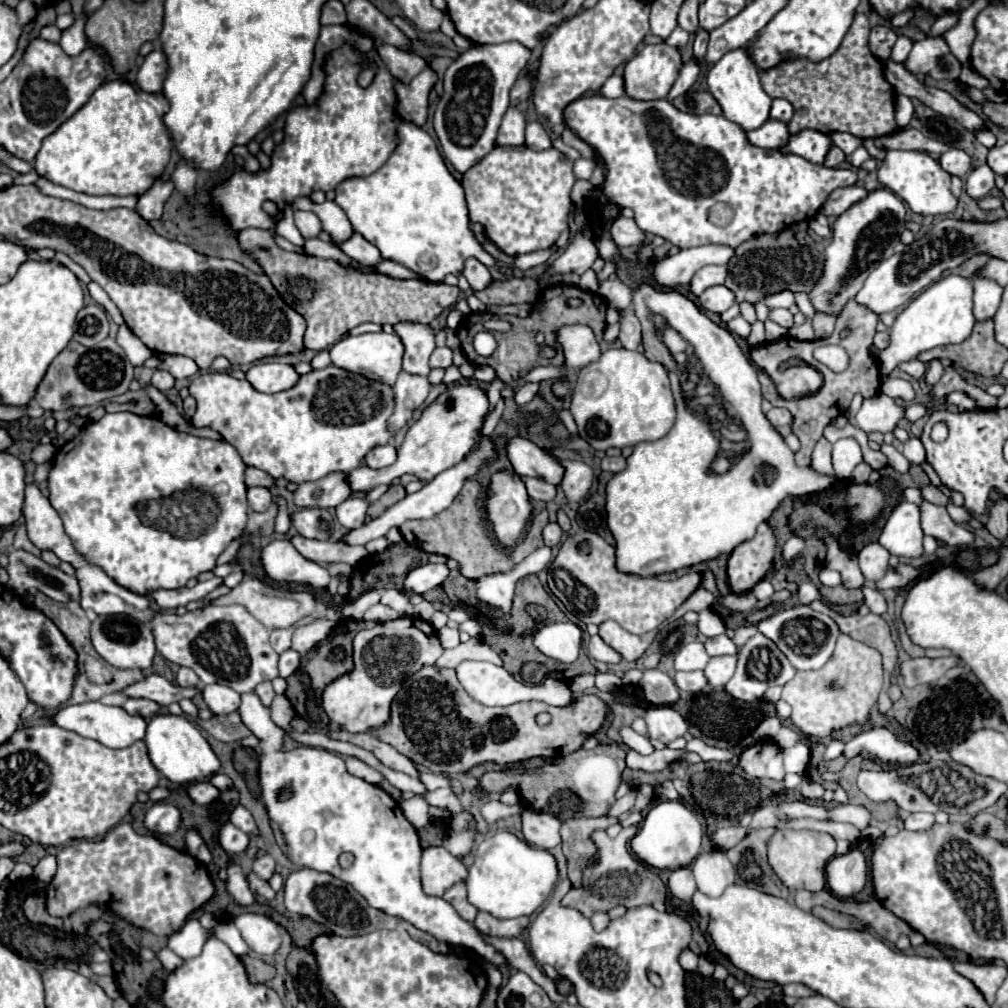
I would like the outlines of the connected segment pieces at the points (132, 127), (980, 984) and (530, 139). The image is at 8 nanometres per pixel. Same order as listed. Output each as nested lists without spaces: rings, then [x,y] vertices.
[[[114,79],[102,83],[90,101],[66,119],[54,133],[50,133],[34,159],[34,169],[40,177],[88,195],[142,195],[154,179],[158,179],[170,159],[170,131],[164,125],[164,115],[170,109],[162,93],[146,93],[140,87]]]
[[[954,961],[954,969],[978,987],[978,991],[982,993],[982,997],[986,999],[988,1005],[994,1003],[994,995],[996,995],[998,987],[1002,985],[1002,981],[1006,979],[1006,965],[1000,965],[1000,963],[972,963],[972,961],[960,963],[960,961]]]
[[[530,121],[526,125],[526,147],[534,149],[534,151],[544,151],[550,147],[550,137],[538,121]]]

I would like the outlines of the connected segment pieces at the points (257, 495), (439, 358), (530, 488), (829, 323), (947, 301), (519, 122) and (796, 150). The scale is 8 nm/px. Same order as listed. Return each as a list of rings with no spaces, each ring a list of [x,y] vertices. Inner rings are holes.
[[[266,487],[248,489],[248,505],[252,511],[266,511],[270,503],[272,503],[272,493]]]
[[[436,347],[430,357],[432,369],[448,369],[452,367],[452,349],[450,347]]]
[[[522,477],[522,481],[526,483],[526,491],[534,501],[552,501],[556,495],[556,487],[542,481],[542,479],[534,479],[534,477]]]
[[[822,311],[816,313],[814,317],[814,325],[816,325],[816,337],[828,337],[832,331],[834,331],[834,323],[836,323],[836,317],[834,315],[822,315]]]
[[[948,275],[930,285],[926,291],[922,291],[894,321],[890,327],[890,345],[886,351],[878,355],[878,369],[882,375],[888,375],[894,367],[900,363],[916,359],[918,353],[940,347],[940,345],[950,345],[950,343],[962,343],[970,331],[974,329],[974,287],[972,281],[960,275]]]
[[[510,107],[502,119],[500,131],[498,131],[498,145],[522,145],[524,143],[524,113],[518,107]]]
[[[802,129],[796,135],[790,135],[786,147],[780,147],[780,153],[790,153],[790,155],[800,155],[810,163],[822,163],[828,149],[830,149],[830,137],[814,131],[814,129]]]

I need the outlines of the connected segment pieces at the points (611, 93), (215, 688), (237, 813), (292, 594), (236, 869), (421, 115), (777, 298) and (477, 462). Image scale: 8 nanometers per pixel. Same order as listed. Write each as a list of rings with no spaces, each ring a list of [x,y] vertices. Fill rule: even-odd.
[[[614,73],[598,91],[602,97],[622,97],[624,95],[624,81],[622,81],[622,75],[620,73]]]
[[[218,683],[204,685],[202,697],[204,697],[206,705],[210,707],[210,711],[216,715],[226,715],[226,713],[232,713],[240,707],[240,695],[234,689],[222,687]]]
[[[242,805],[234,807],[234,811],[230,813],[230,823],[234,823],[238,829],[242,829],[246,833],[258,833],[256,823],[252,819],[252,813],[246,807],[242,807]]]
[[[244,577],[240,585],[236,585],[228,595],[222,595],[215,600],[212,600],[205,605],[242,605],[260,621],[264,623],[268,629],[288,629],[294,627],[302,617],[311,615],[316,611],[317,601],[316,598],[306,591],[289,591],[282,588],[276,588],[262,583],[256,577]],[[272,599],[272,601],[270,601]]]
[[[230,855],[230,867],[226,867],[228,879],[226,879],[226,889],[228,893],[240,903],[240,905],[252,905],[254,903],[254,893],[248,889],[246,877],[242,873],[242,867],[234,861],[234,855]]]
[[[426,67],[410,83],[400,83],[400,81],[396,83],[396,91],[398,91],[396,113],[402,121],[424,125],[428,117],[428,93],[434,81],[436,81],[436,73],[430,67]]]
[[[782,291],[782,293],[776,293],[776,295],[770,295],[764,299],[766,307],[769,310],[778,309],[778,307],[784,307],[784,309],[790,309],[796,301],[794,301],[794,295],[790,291]]]
[[[484,441],[478,451],[470,453],[468,459],[460,461],[458,465],[438,473],[430,483],[426,483],[420,491],[412,493],[412,495],[406,495],[404,499],[400,499],[398,503],[394,503],[394,507],[388,507],[378,519],[372,519],[372,521],[366,521],[362,527],[354,529],[354,531],[348,531],[346,535],[342,535],[338,541],[342,543],[350,543],[350,545],[366,545],[368,541],[372,539],[378,539],[378,537],[384,537],[392,527],[400,527],[404,521],[410,521],[410,519],[430,519],[434,515],[438,515],[440,511],[444,511],[446,507],[450,507],[450,503],[456,499],[456,495],[460,493],[462,489],[462,483],[466,479],[470,479],[472,475],[476,475],[476,471],[484,465],[484,463],[490,463],[494,459],[494,441]]]

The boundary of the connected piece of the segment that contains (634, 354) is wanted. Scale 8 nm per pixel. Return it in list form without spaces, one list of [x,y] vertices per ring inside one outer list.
[[[608,349],[598,361],[582,367],[574,387],[570,413],[578,425],[578,433],[594,449],[634,447],[642,441],[664,437],[676,417],[674,397],[668,373],[660,363],[646,359],[640,351]]]

